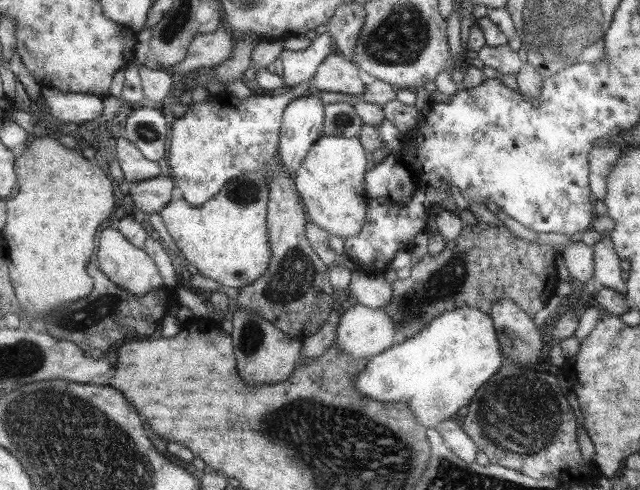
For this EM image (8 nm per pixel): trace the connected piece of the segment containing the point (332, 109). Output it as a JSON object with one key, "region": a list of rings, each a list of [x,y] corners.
{"region":[[[345,102],[325,106],[323,134],[325,136],[345,136],[346,139],[358,139],[362,123],[353,105]]]}

